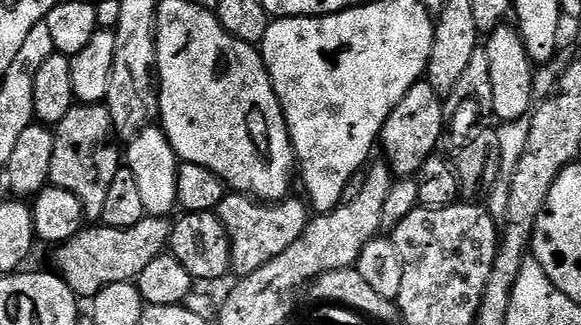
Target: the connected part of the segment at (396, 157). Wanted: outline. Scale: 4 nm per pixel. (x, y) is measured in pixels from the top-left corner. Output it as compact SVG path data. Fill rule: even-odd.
M424 79L417 82L403 95L403 99L391 111L385 121L379 138L379 149L385 152L384 164L397 179L412 178L423 167L425 160L434 156L437 144L441 141L441 128L447 124L442 94L433 90Z

